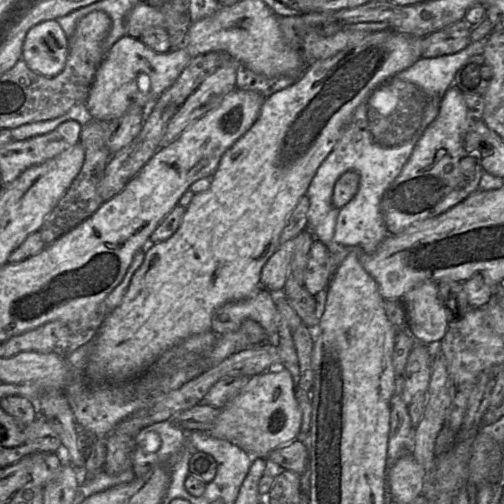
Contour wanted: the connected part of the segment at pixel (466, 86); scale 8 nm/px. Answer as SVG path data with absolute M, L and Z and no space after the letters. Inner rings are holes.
M483 54L470 57L455 76L456 86L463 93L484 95L492 79L492 69Z

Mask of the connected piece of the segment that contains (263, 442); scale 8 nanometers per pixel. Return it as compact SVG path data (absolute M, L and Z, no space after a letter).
M283 366L250 377L243 389L220 411L208 432L240 447L252 458L263 458L297 439L302 413L295 395L291 373Z

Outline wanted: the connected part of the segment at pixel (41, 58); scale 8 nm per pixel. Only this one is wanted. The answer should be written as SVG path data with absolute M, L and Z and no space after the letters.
M54 19L42 21L29 30L22 59L27 66L46 77L58 75L65 67L69 54L69 37Z

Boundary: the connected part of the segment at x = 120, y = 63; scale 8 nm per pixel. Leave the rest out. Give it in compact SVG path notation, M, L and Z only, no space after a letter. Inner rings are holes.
M124 35L109 48L97 69L86 100L89 113L104 122L123 116L134 105L147 108L148 113L151 105L173 85L191 59L184 46L158 53L139 38Z

